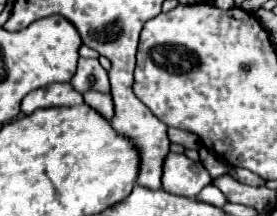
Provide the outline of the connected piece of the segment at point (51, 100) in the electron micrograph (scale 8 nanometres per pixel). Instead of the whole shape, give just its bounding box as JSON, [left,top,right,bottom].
[21,84,83,114]

